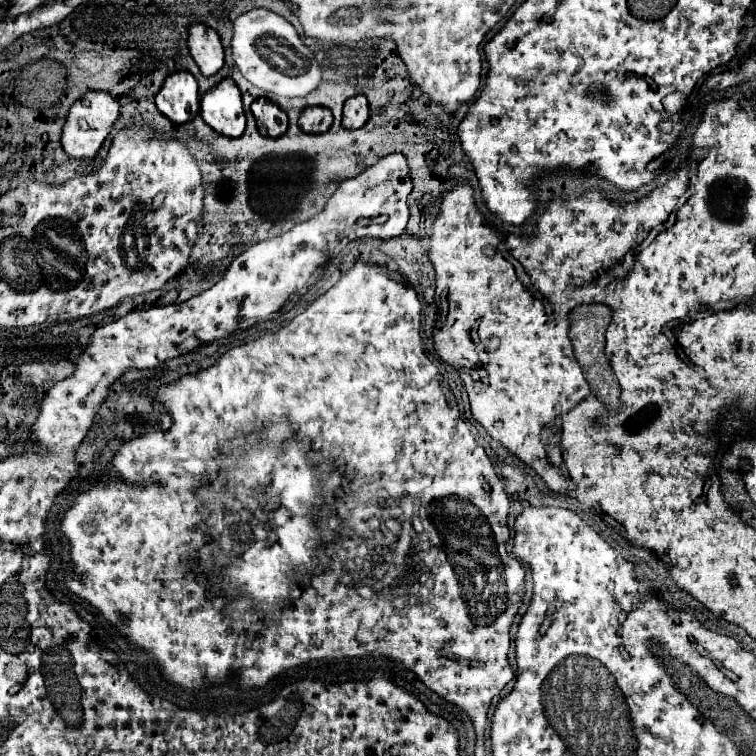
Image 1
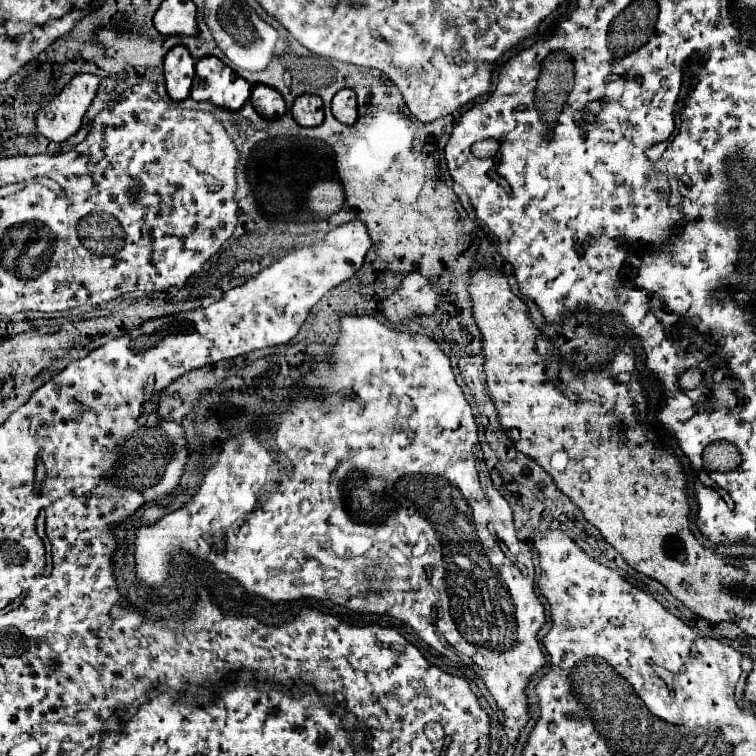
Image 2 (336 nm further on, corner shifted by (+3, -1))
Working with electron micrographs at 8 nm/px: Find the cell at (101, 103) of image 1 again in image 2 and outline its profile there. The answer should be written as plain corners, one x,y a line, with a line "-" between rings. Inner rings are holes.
75,74
61,92
35,114
37,132
53,142
65,142
73,136
95,98
101,78
95,74

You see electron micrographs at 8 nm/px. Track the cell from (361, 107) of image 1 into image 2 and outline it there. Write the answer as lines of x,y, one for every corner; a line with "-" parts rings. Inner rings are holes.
345,88
333,96
333,116
343,124
355,124
357,120
357,100
355,92

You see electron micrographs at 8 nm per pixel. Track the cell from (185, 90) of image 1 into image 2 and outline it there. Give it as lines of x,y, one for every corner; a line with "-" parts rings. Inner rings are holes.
175,46
171,52
165,56
165,82
167,82
167,92
175,102
181,102
189,96
191,92
191,82
193,82
193,68
195,60
191,58
189,50
185,46

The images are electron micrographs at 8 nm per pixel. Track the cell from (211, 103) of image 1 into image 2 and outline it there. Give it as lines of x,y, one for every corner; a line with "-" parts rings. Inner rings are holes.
215,56
201,58
195,64
191,98
197,102
213,102
227,110
239,110
249,98
251,84
237,76
227,64

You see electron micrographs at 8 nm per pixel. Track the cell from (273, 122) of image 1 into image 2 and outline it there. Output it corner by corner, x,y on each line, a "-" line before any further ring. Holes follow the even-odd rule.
255,84
251,90
251,104
255,106
257,114
267,118
267,120
275,120
281,118
285,114
285,100
283,96
265,84

